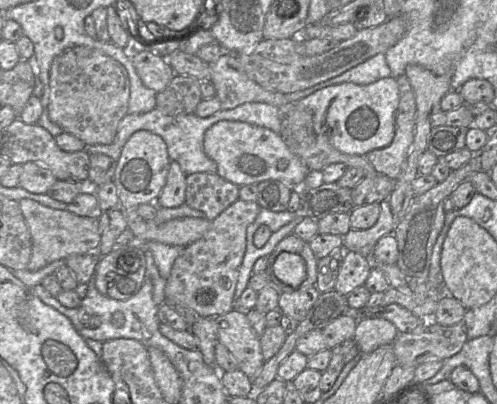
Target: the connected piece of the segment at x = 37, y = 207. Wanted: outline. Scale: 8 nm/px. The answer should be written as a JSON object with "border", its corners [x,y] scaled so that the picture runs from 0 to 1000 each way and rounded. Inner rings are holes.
{"border":[[[44,493],[38,505],[58,562],[64,599],[62,639],[52,666],[76,671],[109,646],[133,644],[145,631],[195,624],[203,589],[195,540],[107,517],[62,493]]]}

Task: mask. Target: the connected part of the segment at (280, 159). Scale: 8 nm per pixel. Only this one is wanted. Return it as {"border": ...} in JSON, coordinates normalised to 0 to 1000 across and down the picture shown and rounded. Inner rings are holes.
{"border":[[[445,297],[421,314],[408,344],[412,381],[437,406],[437,428],[457,448],[479,460],[517,455],[533,446],[559,446],[588,473],[598,475],[604,488],[612,478],[610,448],[622,428],[618,408],[596,386],[575,359],[561,329],[485,300]]]}

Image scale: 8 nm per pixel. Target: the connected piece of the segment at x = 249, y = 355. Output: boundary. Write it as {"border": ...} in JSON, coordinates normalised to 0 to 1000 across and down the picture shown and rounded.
{"border":[[[475,757],[465,770],[433,785],[437,800],[437,839],[469,879],[479,911],[509,938],[527,913],[533,891],[527,879],[523,834],[517,832],[497,787],[497,770]]]}

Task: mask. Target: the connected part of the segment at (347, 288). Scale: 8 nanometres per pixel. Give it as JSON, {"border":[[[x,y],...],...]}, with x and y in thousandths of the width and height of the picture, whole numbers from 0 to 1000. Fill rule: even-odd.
{"border":[[[694,621],[672,718],[698,733],[718,710],[730,708],[751,663],[744,634]]]}

